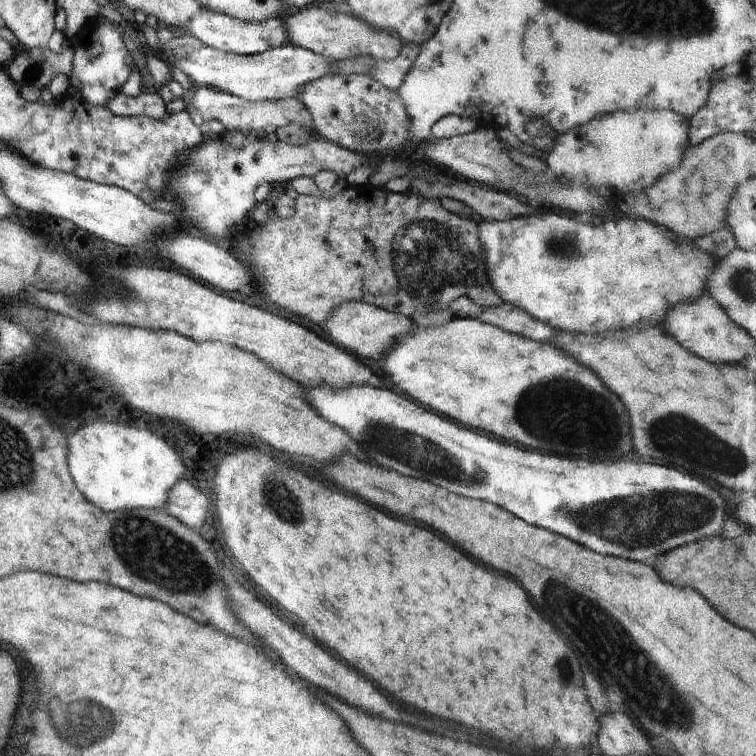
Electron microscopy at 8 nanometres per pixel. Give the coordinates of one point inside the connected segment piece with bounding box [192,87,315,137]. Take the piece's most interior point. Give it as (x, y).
(248, 117)

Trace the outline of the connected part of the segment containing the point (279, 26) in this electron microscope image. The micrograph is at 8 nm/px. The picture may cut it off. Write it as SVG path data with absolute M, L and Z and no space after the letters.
M204 7L201 8L200 13L192 17L192 20L189 20L183 31L201 40L203 45L237 55L254 56L255 54L262 54L269 48L290 44L289 34L283 18L274 17L260 23L251 23Z

